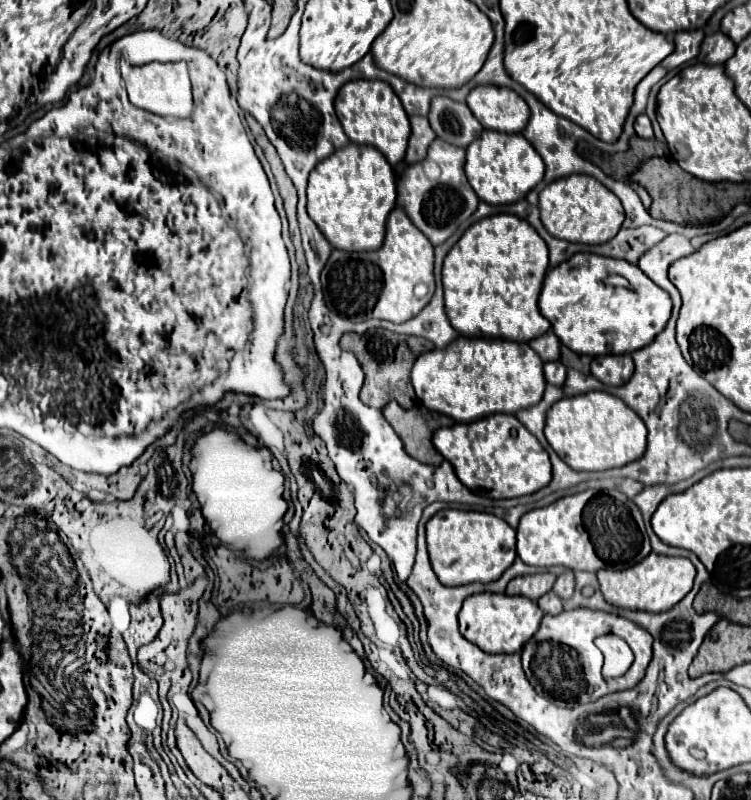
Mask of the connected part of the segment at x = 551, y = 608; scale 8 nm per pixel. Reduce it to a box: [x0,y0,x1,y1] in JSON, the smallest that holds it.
[537,591,563,615]

